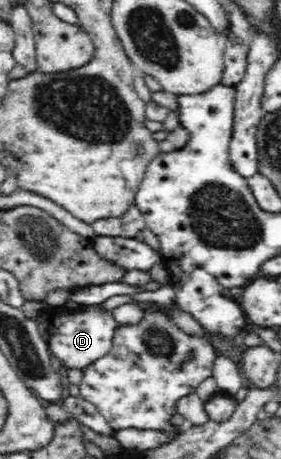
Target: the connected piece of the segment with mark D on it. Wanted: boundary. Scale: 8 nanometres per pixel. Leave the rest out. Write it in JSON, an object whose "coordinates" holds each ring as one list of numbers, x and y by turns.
{"coordinates":[[99,304,82,306,82,309,74,309,74,311,65,309,65,306,40,307,40,315,36,315,35,322,38,324,42,339,48,344,50,355,51,353,56,355,66,367,78,367,80,370,103,358,112,349,117,327,114,312,101,309]]}

